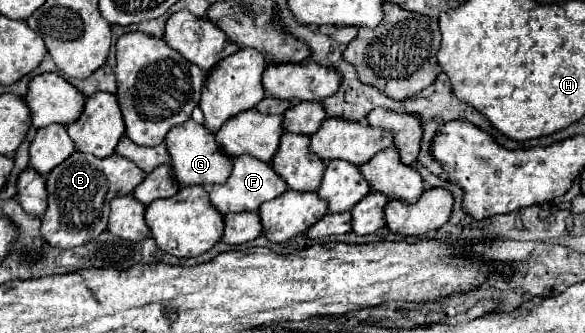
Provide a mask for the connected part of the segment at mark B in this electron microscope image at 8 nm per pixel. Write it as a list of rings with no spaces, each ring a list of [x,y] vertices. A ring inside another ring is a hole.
[[[75,151],[47,177],[49,207],[41,225],[43,239],[59,249],[71,249],[93,241],[99,233],[103,233],[103,229],[107,229],[111,199],[129,195],[143,179],[145,173],[133,161],[119,157],[117,153],[109,155],[107,159],[95,159],[93,155]]]

